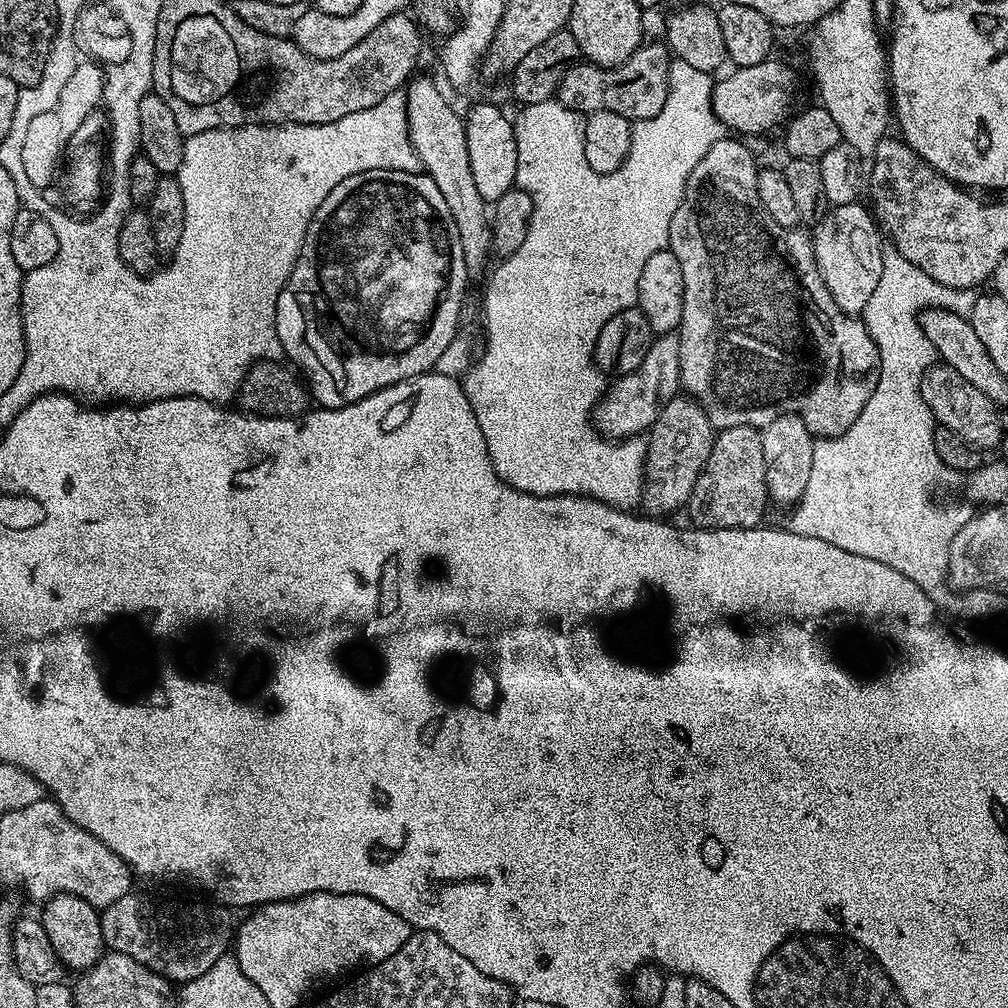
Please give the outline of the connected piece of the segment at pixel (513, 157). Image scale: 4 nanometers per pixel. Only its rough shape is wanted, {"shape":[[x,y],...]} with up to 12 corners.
{"shape":[[496,104],[466,112],[470,170],[486,202],[514,187],[513,121]]}

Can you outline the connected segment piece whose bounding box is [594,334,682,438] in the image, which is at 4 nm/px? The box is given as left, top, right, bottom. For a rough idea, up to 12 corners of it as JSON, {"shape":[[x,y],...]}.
{"shape":[[660,334],[594,409],[602,436],[647,433],[681,391],[680,337]]}

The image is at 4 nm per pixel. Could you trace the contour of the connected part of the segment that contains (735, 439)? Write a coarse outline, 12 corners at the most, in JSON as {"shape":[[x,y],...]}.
{"shape":[[761,429],[715,433],[686,505],[697,528],[770,508]]}

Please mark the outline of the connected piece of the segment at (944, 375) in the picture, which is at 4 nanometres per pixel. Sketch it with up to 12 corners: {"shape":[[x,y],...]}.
{"shape":[[943,362],[920,393],[941,428],[981,450],[1001,443],[998,406]]}

